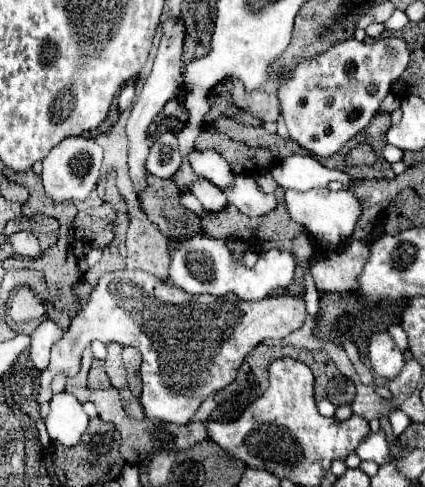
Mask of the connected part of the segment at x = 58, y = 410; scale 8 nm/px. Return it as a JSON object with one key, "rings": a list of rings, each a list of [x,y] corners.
{"rings":[[[54,394],[50,402],[50,414],[46,420],[48,434],[52,440],[64,446],[76,446],[88,426],[88,414],[82,410],[82,404],[70,394]]]}

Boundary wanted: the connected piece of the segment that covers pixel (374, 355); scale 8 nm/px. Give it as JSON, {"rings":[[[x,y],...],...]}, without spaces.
{"rings":[[[386,332],[374,334],[368,358],[374,368],[374,374],[378,374],[382,380],[394,380],[404,368],[404,356]]]}

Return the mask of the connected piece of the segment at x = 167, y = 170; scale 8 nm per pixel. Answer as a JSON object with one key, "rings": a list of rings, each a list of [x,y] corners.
{"rings":[[[172,132],[162,134],[150,146],[150,154],[146,158],[146,170],[156,178],[172,176],[180,166],[180,152],[178,140]]]}

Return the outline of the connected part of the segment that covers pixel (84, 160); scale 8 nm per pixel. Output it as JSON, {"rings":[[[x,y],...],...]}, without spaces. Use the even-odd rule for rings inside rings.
{"rings":[[[68,136],[58,146],[54,146],[44,160],[42,182],[46,196],[56,204],[84,200],[100,180],[100,164],[102,164],[102,148],[96,140],[86,136]]]}

